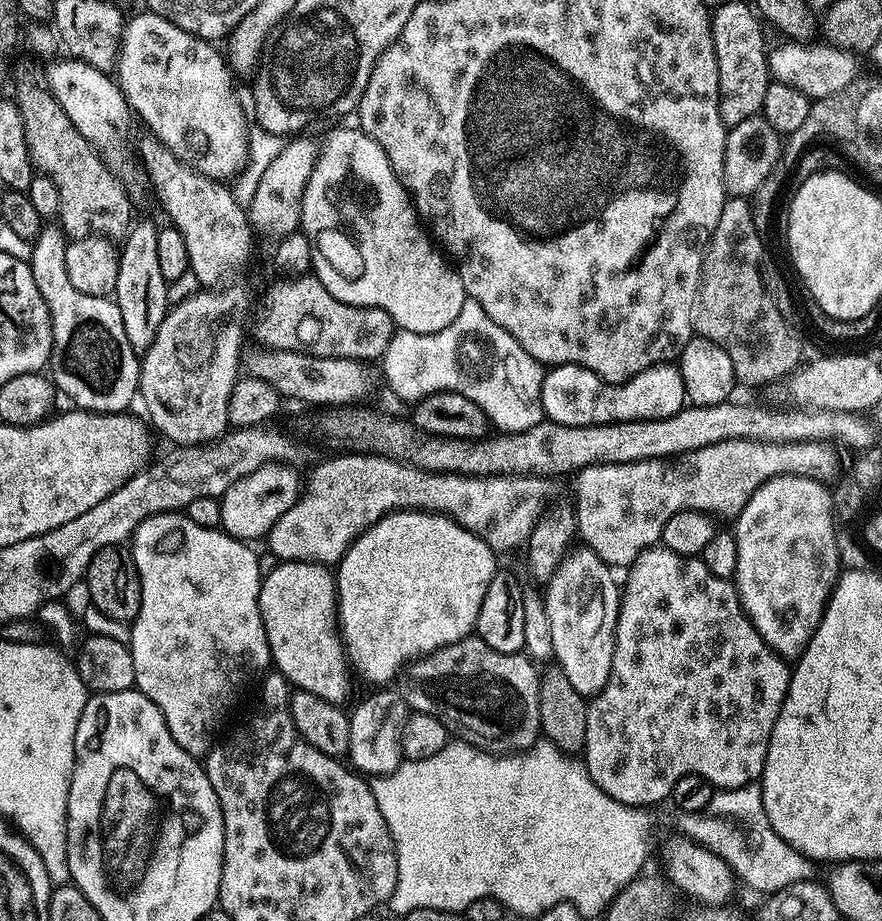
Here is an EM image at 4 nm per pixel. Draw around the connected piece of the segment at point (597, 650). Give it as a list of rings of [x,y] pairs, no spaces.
[[[576,546],[547,577],[548,592],[546,588],[543,593],[546,615],[550,618],[550,638],[554,638],[555,663],[585,698],[594,697],[604,689],[614,662],[622,588],[612,575],[613,569],[594,550]]]

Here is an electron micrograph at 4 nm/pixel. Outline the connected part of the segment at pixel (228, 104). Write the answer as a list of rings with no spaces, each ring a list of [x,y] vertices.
[[[141,10],[136,17],[129,19],[124,26],[124,36],[120,39],[120,59],[118,61],[118,83],[121,92],[128,100],[128,106],[132,109],[137,117],[144,119],[144,124],[149,128],[151,135],[160,143],[166,145],[170,150],[170,154],[174,154],[174,158],[181,160],[186,166],[190,166],[198,174],[209,176],[211,180],[228,182],[237,174],[244,170],[248,162],[248,135],[250,129],[250,120],[244,117],[244,108],[240,105],[240,100],[236,97],[236,88],[232,85],[234,81],[234,73],[228,66],[225,53],[220,52],[215,43],[203,40],[197,36],[191,36],[186,30],[182,30],[178,26],[174,26],[174,22],[170,22],[166,18],[162,18],[156,12]]]

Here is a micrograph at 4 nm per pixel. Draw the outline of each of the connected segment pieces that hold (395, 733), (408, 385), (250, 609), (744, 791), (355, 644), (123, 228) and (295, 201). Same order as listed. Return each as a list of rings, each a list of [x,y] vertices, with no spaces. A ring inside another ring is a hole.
[[[372,690],[372,693],[356,709],[351,709],[348,718],[350,746],[348,747],[347,759],[357,773],[367,774],[372,778],[390,774],[402,763],[400,731],[403,730],[404,721],[410,712],[399,691],[384,691],[388,690]]]
[[[403,330],[393,331],[390,338],[390,346],[386,346],[382,357],[384,374],[392,383],[392,388],[400,400],[415,402],[435,392],[453,392],[463,394],[470,398],[470,402],[478,402],[482,410],[486,410],[488,421],[493,429],[501,433],[521,432],[530,430],[530,426],[538,426],[545,419],[544,407],[542,406],[542,382],[546,371],[545,365],[534,366],[530,362],[530,354],[522,354],[520,370],[526,368],[526,372],[514,374],[512,388],[508,388],[508,398],[494,398],[494,392],[486,392],[486,386],[470,386],[470,378],[476,380],[476,350],[462,350],[462,344],[458,342],[458,348],[454,346],[454,334],[450,330],[438,330],[434,334],[414,334]],[[458,378],[468,380],[466,384],[460,384]]]
[[[183,511],[163,512],[143,520],[130,537],[130,547],[142,590],[142,606],[138,610],[136,619],[130,624],[132,629],[130,647],[134,658],[134,674],[136,675],[135,687],[142,694],[146,694],[146,698],[150,698],[150,702],[154,702],[154,706],[158,706],[158,710],[162,710],[162,714],[166,718],[166,726],[170,730],[174,742],[178,742],[178,746],[182,746],[182,750],[186,750],[191,756],[197,758],[207,757],[214,744],[212,735],[215,734],[216,727],[223,722],[224,715],[235,706],[236,699],[244,692],[244,687],[256,675],[259,677],[261,674],[267,673],[272,664],[270,646],[266,638],[266,630],[262,626],[262,614],[260,613],[260,582],[262,577],[258,572],[257,549],[252,549],[255,547],[249,546],[245,541],[235,540],[233,536],[228,535],[219,527],[198,526],[197,522],[192,521]]]
[[[759,783],[713,791],[706,807],[700,812],[691,813],[687,820],[687,835],[703,848],[718,854],[718,858],[731,866],[739,883],[749,884],[756,892],[771,894],[794,882],[817,879],[817,865],[794,850],[776,833],[774,826],[770,826],[770,818],[766,818],[760,797]]]
[[[391,512],[389,516],[383,516],[373,528],[368,529],[353,542],[334,572],[340,632],[344,638],[348,659],[355,671],[357,673],[360,671],[372,686],[384,686],[387,685],[384,684],[387,680],[395,678],[396,671],[400,667],[401,671],[409,662],[473,635],[478,622],[478,610],[482,610],[482,598],[486,598],[486,586],[490,586],[490,578],[494,578],[494,574],[498,571],[496,559],[498,559],[497,553],[485,540],[478,538],[461,524],[456,524],[448,516],[436,516],[432,512]]]
[[[20,80],[16,84],[14,99],[22,114],[22,127],[26,129],[26,146],[33,169],[41,176],[50,177],[54,186],[58,186],[58,198],[62,198],[58,224],[65,237],[69,241],[93,234],[123,237],[134,217],[132,200],[120,182],[121,177],[105,164],[92,144],[78,134],[47,83]]]
[[[300,134],[289,139],[284,149],[278,154],[258,179],[258,188],[253,198],[246,205],[248,223],[257,233],[272,236],[273,241],[281,240],[300,228],[300,211],[304,187],[312,173],[318,151],[317,141],[307,140],[307,135]]]

